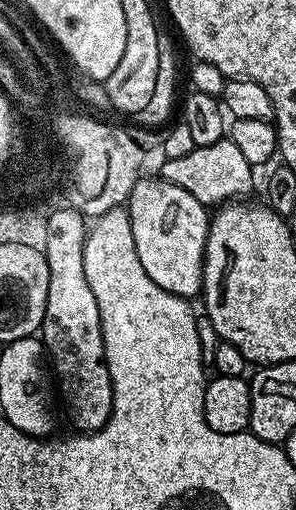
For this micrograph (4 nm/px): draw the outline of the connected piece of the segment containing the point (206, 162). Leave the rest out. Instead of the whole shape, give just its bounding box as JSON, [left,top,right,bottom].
[159,139,254,207]

